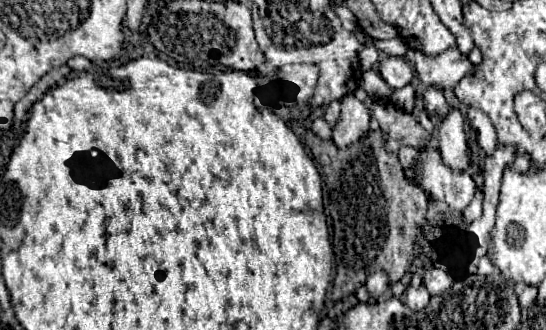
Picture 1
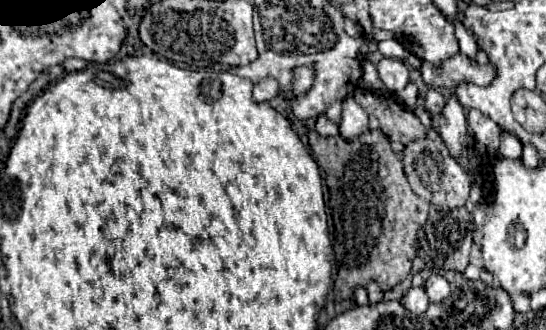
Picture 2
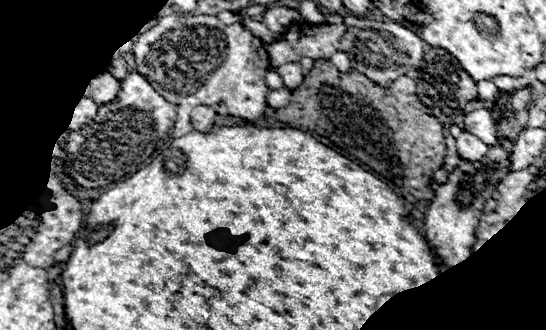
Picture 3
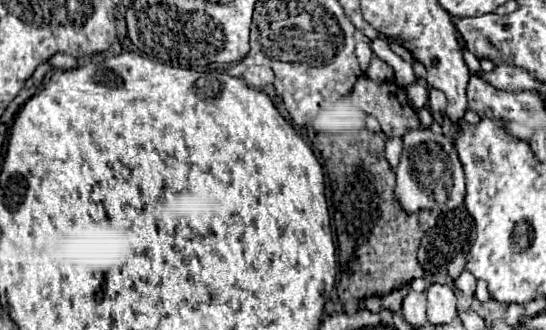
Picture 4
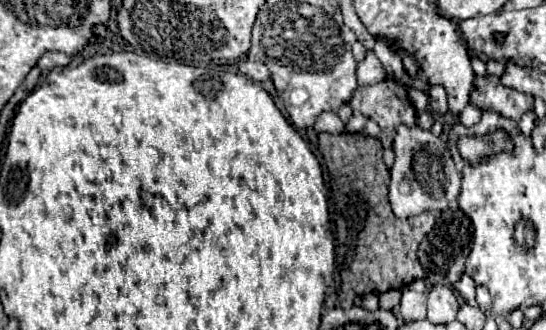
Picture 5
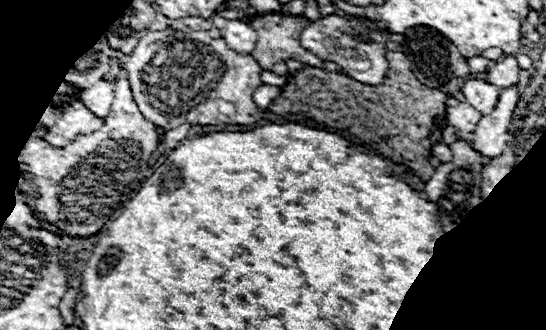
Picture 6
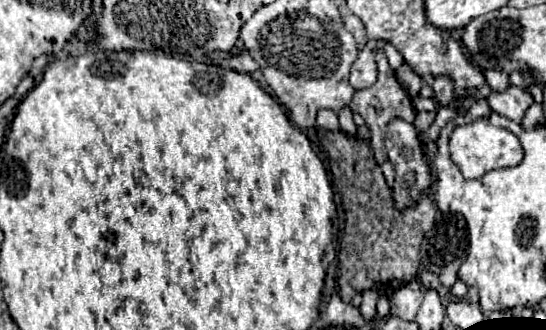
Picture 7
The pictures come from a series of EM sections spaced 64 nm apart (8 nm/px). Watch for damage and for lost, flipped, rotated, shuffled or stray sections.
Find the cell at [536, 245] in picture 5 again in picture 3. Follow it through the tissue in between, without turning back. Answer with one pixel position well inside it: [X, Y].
[474, 7]

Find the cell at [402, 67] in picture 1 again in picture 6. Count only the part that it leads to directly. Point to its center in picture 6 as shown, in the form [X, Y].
[241, 37]

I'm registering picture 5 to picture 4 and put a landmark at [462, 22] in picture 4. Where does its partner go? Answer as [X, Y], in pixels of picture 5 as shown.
[467, 20]

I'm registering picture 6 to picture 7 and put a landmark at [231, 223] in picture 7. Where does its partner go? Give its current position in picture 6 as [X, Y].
[304, 231]

